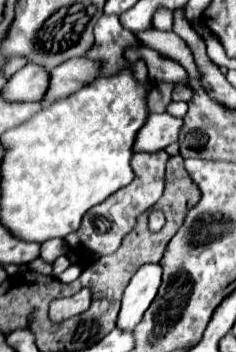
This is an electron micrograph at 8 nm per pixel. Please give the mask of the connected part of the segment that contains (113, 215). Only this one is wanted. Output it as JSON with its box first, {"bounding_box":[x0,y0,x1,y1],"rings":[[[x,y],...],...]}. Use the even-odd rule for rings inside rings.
{"bounding_box":[67,151,169,261],"rings":[[[157,151],[157,153],[135,153],[133,155],[133,171],[135,171],[135,179],[131,185],[119,189],[117,193],[113,193],[109,199],[105,199],[101,205],[95,205],[91,211],[87,211],[87,215],[83,217],[83,223],[79,227],[79,231],[67,235],[67,245],[81,255],[83,261],[93,259],[93,249],[117,249],[123,241],[123,237],[135,229],[137,217],[147,211],[149,207],[155,205],[155,201],[161,197],[163,193],[163,179],[165,179],[165,163],[167,163],[169,155],[165,151]]]}

